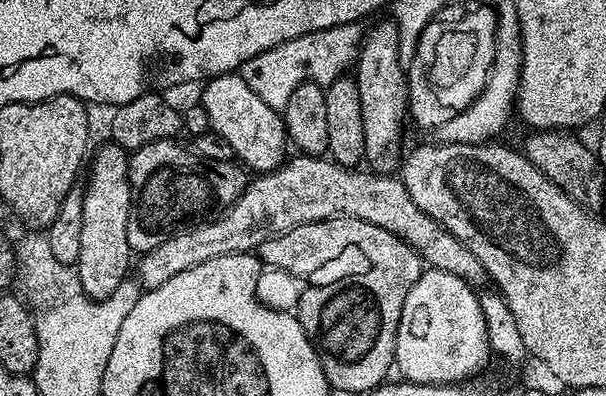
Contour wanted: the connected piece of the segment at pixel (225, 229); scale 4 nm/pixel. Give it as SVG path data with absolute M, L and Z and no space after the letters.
M298 154L283 162L277 170L251 177L242 195L225 212L181 230L164 240L164 244L156 244L156 248L145 251L139 262L137 259L136 278L146 290L160 288L160 284L168 284L172 276L180 276L180 272L188 272L188 268L196 268L196 264L204 264L204 260L249 254L257 251L269 238L292 228L333 218L364 220L392 232L417 250L431 270L443 270L471 284L486 278L486 270L480 260L472 256L470 249L453 238L439 222L432 220L432 216L416 208L401 177L341 166L329 157L312 154Z

